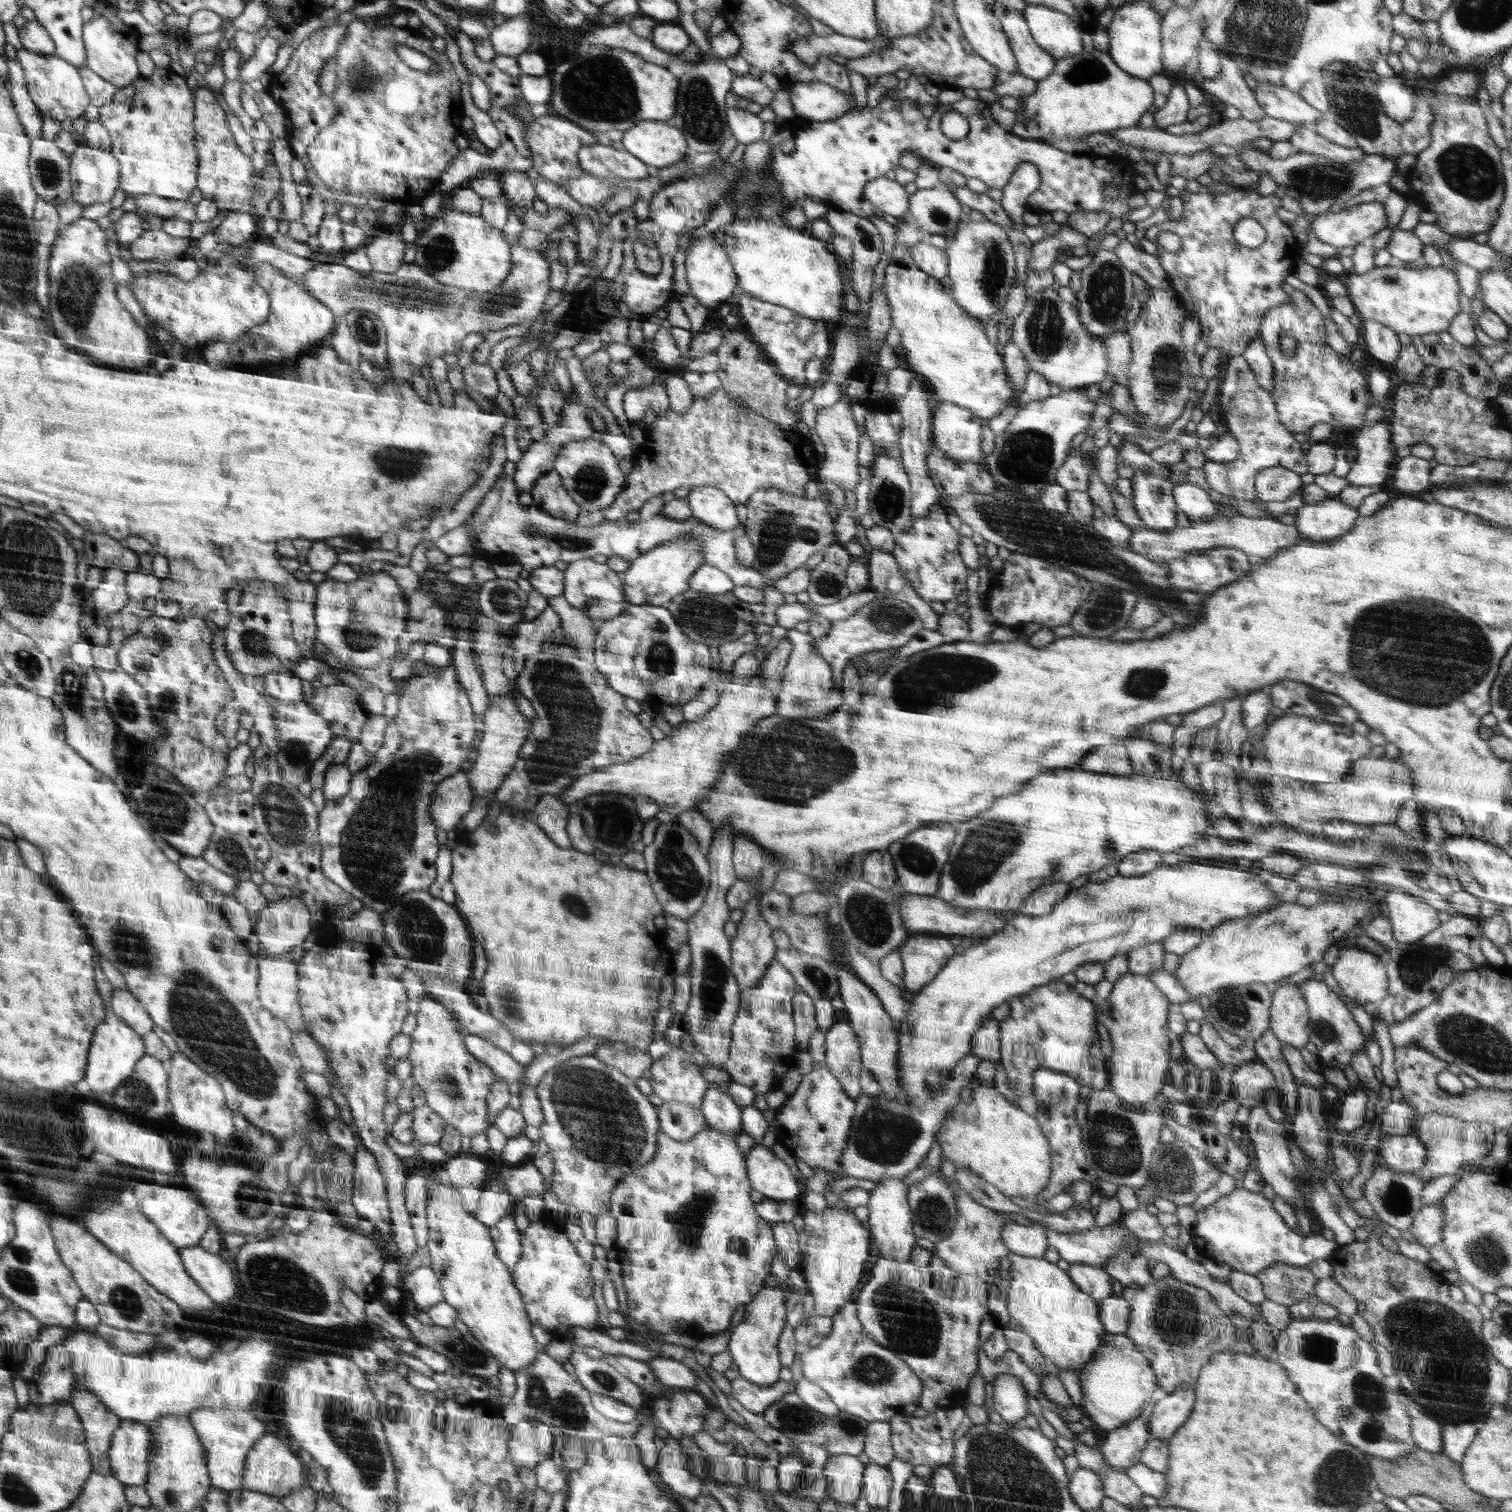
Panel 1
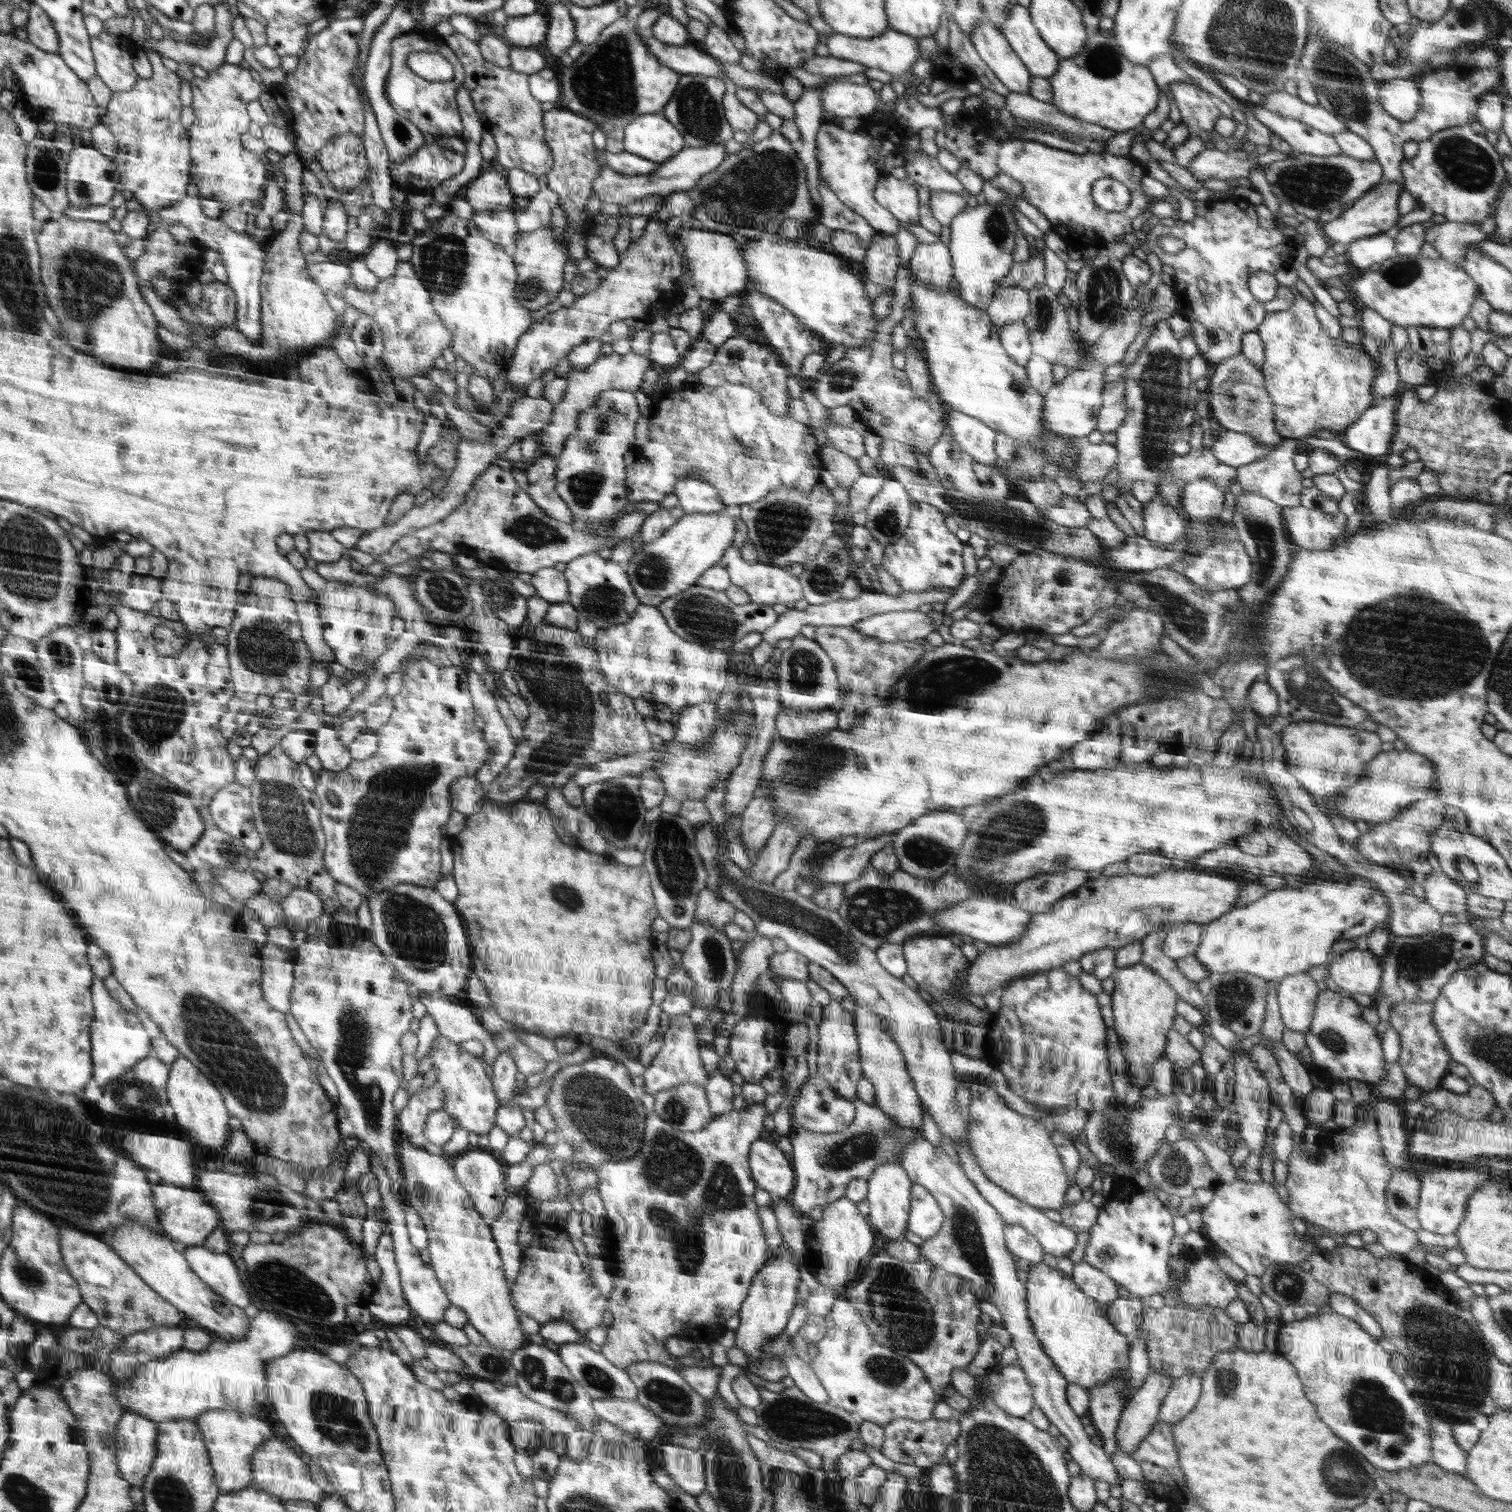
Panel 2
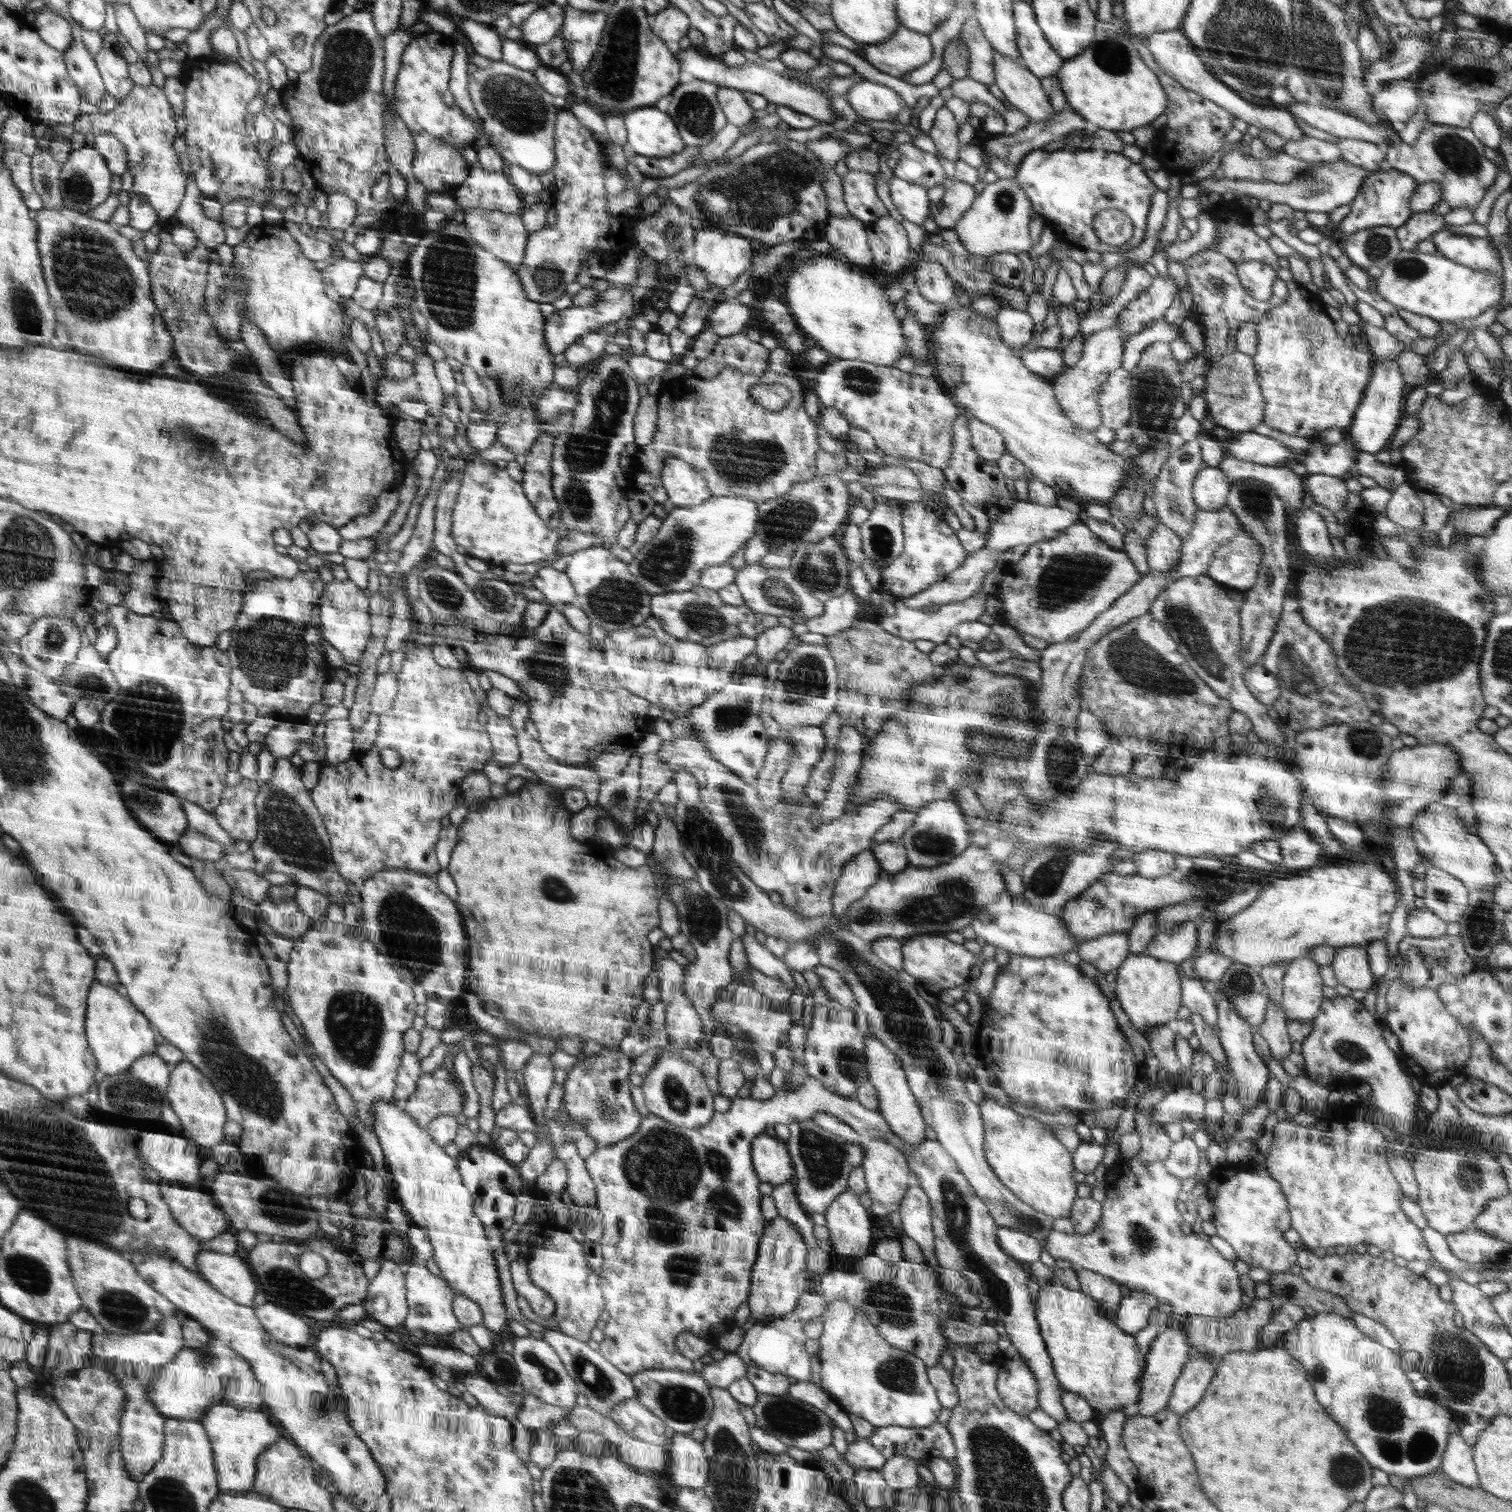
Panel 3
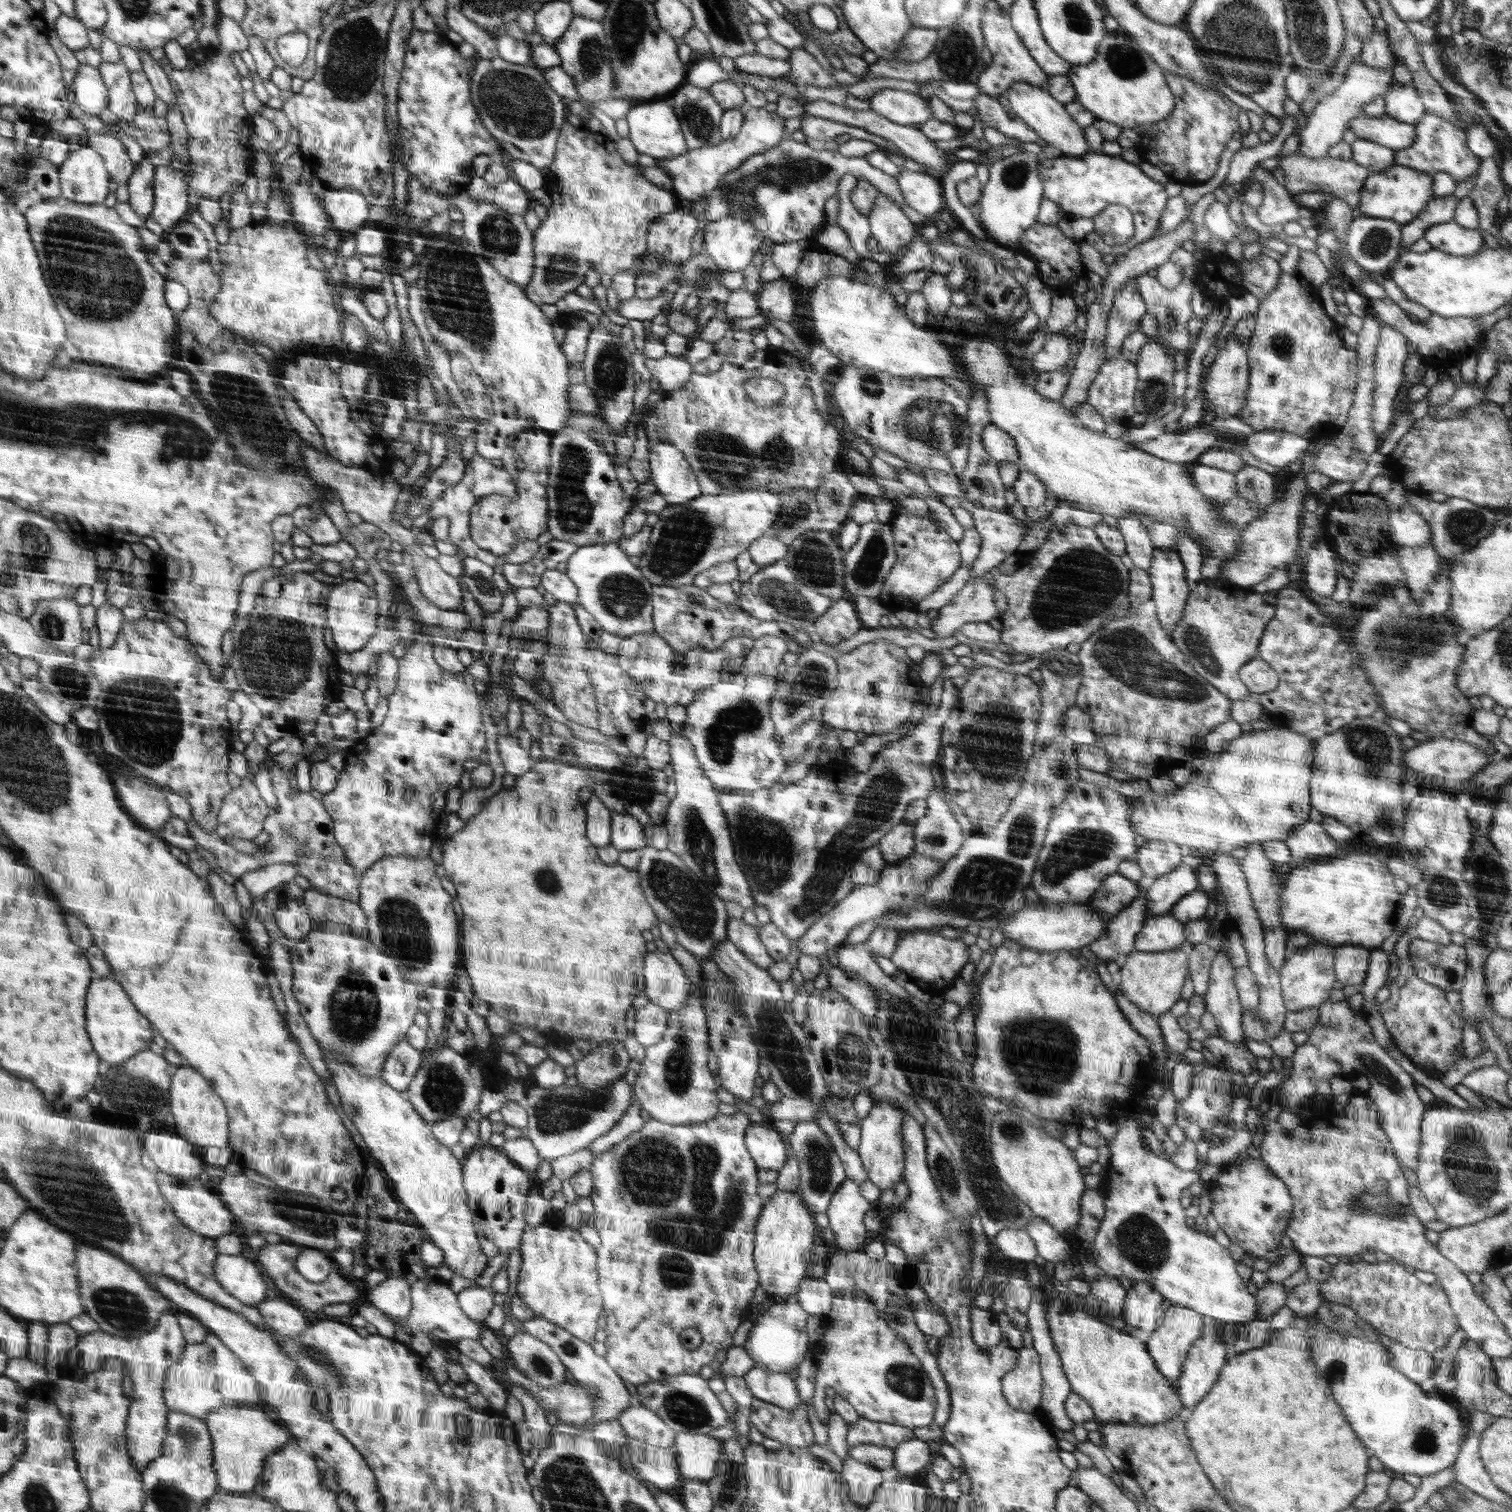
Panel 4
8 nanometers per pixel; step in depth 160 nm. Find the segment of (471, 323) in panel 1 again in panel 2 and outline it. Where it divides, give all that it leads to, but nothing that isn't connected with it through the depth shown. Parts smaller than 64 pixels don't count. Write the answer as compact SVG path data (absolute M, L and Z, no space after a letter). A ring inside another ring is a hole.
M539 228L520 234L512 249L518 269L517 301L530 311L546 307L557 298L560 290L564 288L564 266L566 266L564 244L558 242L552 234L544 234L544 229ZM409 261L398 263L394 274L379 279L379 284L372 292L359 290L353 282L349 282L347 287L337 294L346 304L352 305L361 313L374 318L374 321L380 325L380 329L384 330L382 333L383 356L381 361L388 366L388 370L390 370L388 374L392 379L424 376L427 370L434 368L435 359L443 356L444 350L452 348L452 335L448 333L448 329L444 328L442 321L436 315L434 305L431 304L431 293L428 292L427 285L423 283L423 279L418 276L418 273Z

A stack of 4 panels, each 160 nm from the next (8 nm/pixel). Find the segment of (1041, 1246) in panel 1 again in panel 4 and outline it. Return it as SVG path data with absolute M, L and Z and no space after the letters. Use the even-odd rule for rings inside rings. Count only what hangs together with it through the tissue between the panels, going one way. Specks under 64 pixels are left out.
M1010 1227L1001 1230L993 1238L993 1243L996 1244L999 1252L1010 1259L1029 1262L1038 1256L1037 1246L1025 1228Z

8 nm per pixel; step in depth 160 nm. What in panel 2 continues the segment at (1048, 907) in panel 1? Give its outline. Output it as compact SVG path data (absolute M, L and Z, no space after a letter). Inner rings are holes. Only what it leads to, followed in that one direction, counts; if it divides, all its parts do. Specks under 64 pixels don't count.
M1068 870L1068 872L1054 872L1026 878L1014 886L1014 900L1020 908L1033 915L1045 913L1060 899L1082 887L1087 880L1087 873L1082 870Z

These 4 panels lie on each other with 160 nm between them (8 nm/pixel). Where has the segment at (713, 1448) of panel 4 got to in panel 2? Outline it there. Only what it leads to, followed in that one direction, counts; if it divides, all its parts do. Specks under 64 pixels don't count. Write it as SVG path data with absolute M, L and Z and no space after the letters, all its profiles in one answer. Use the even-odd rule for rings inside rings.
M678 1444L661 1445L663 1469L685 1492L696 1496L706 1488L705 1464L700 1450Z

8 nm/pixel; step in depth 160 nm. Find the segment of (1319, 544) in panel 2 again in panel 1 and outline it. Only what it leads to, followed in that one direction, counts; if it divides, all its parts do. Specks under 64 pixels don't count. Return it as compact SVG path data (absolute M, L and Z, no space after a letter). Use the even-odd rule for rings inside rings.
M1329 496L1317 504L1303 505L1297 511L1295 527L1306 541L1328 543L1346 534L1357 521L1358 509Z

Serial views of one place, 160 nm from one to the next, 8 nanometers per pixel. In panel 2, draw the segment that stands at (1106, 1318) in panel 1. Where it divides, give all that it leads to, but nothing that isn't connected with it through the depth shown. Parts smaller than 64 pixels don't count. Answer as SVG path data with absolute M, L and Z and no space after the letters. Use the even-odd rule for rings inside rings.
M1136 1295L1114 1300L1107 1306L1108 1322L1119 1334L1134 1337L1142 1323L1142 1304L1144 1299Z

